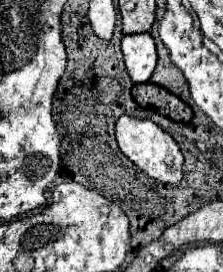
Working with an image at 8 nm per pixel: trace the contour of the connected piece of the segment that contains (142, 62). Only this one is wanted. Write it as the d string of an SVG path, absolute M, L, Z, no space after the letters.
M149 32L129 34L121 38L125 66L135 84L147 82L157 64L157 48Z

